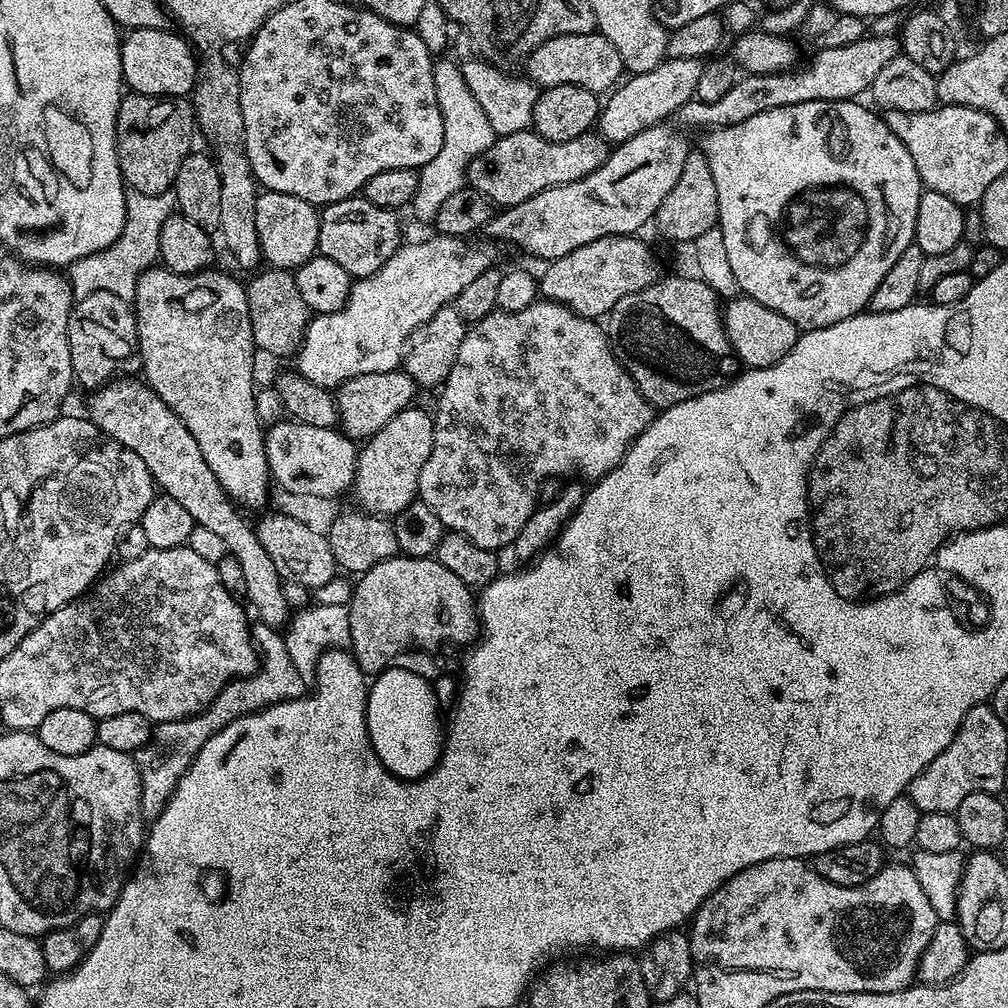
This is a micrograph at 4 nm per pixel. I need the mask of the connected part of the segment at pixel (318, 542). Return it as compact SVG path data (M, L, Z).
M288 514L266 515L259 523L255 523L256 537L270 556L270 560L278 570L282 580L302 584L315 590L326 586L338 575L334 562L334 554L330 554L330 542L323 531L315 532L308 524Z

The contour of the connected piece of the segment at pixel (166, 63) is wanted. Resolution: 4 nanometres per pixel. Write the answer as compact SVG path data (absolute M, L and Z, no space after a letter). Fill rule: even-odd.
M134 29L123 37L120 45L122 74L125 85L138 96L184 98L196 84L197 53L179 31L164 29Z

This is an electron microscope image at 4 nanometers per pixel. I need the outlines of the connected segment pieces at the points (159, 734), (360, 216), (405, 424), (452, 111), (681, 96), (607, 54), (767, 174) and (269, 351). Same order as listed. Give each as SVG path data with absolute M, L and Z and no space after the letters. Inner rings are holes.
M259 622L251 625L252 640L262 653L258 660L256 673L232 680L217 694L214 702L210 702L203 712L186 720L165 720L157 723L152 729L152 738L148 745L139 748L134 754L140 785L142 786L142 814L145 821L151 822L160 817L160 811L172 797L176 781L187 772L192 765L192 757L198 749L214 734L218 734L231 720L249 716L252 712L260 712L278 702L297 700L305 695L306 685L293 665L289 651L286 650L284 636L277 629Z
M360 194L323 205L318 230L319 255L334 258L334 262L338 262L338 266L342 266L342 270L354 278L382 270L382 266L390 262L402 243L400 220L396 216L399 215L393 209L374 206L374 202L365 200Z
M413 406L394 414L382 430L363 441L350 489L363 511L392 518L417 499L418 474L422 474L422 466L426 466L426 458L430 458L430 450L434 446L433 419L431 411L423 412L419 406Z
M437 59L432 66L434 94L438 94L438 110L442 110L442 150L438 150L438 154L434 154L434 158L419 169L418 190L410 205L418 219L428 222L435 221L442 202L446 202L450 194L458 194L458 190L465 187L470 162L474 162L474 158L482 155L498 138L485 111L470 92L461 65L444 59Z
M665 58L658 66L654 66L654 70L629 75L607 97L609 100L603 101L598 117L599 135L609 145L615 146L634 138L634 134L642 134L642 130L650 126L665 123L669 118L675 117L676 111L695 97L698 78L702 78L704 66L704 60Z
M599 31L586 34L556 35L528 56L524 67L530 82L540 88L582 85L596 95L611 91L623 77L625 66L610 40Z
M856 100L798 102L798 106L778 106L774 110L754 114L754 118L746 118L746 122L738 122L734 126L713 128L705 131L703 136L702 151L710 162L714 186L718 186L718 226L722 230L722 238L726 238L726 254L730 258L734 275L738 278L741 293L790 318L790 322L794 322L800 330L825 328L834 322L859 316L865 311L870 302L870 294L874 294L874 290L878 290L878 282L886 278L886 270L894 266L896 259L902 255L902 250L906 250L906 246L913 244L916 239L918 202L922 191L914 158L910 158L906 146L898 142L898 134L894 134L894 130L886 126L883 115L875 116L870 109L863 108Z
M271 266L265 269L265 272L257 271L257 276L246 284L254 343L263 355L265 352L268 356L292 358L299 352L300 343L304 340L310 309L306 302L302 302L302 294L298 294L298 282L289 269Z

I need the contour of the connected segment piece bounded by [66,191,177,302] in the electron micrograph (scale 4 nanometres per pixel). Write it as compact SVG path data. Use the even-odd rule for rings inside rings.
M129 191L128 220L120 237L106 250L68 265L66 275L73 297L79 301L95 291L112 291L126 301L135 301L138 278L142 278L145 270L159 261L162 222L166 222L166 218L170 218L176 211L175 191L163 192L157 196Z

